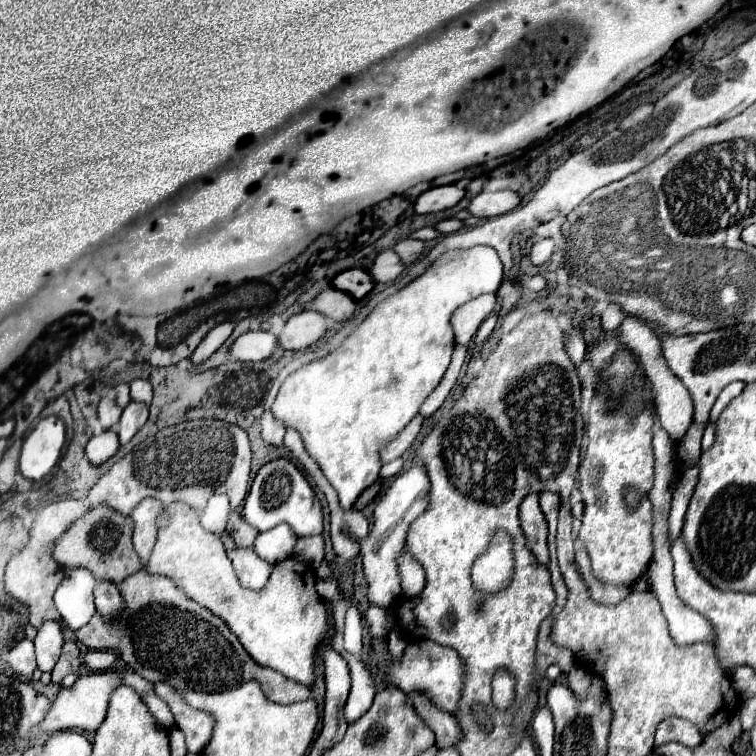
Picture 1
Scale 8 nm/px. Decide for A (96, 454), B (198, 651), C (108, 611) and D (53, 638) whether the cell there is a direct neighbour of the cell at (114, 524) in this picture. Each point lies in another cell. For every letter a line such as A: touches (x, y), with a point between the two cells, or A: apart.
A: apart
B: touches (134, 551)
C: touches (108, 580)
D: apart

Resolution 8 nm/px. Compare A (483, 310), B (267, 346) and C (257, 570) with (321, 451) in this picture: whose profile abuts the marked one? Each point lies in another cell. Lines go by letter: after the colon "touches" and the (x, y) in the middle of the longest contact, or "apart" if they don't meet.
A: touches (474, 298)
B: apart
C: apart

